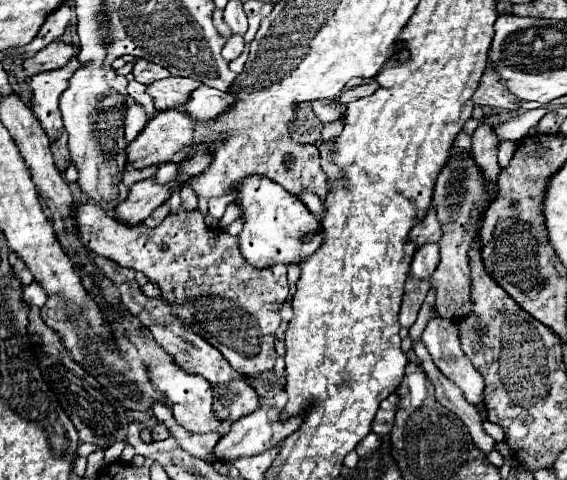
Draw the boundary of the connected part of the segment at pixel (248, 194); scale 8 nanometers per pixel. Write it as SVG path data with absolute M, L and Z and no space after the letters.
M252 176L244 178L236 192L244 218L244 230L240 232L240 252L244 260L248 260L254 268L268 268L274 264L300 264L322 244L324 232L318 218L304 206L298 196L284 190L278 182Z

